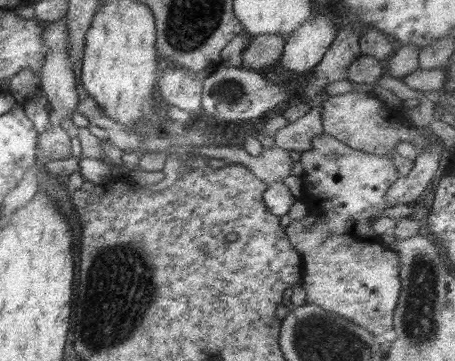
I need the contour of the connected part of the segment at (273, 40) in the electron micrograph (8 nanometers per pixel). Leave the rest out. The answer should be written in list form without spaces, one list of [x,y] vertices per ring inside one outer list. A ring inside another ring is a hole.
[[[257,35],[242,52],[240,67],[264,72],[277,63],[285,45],[286,39],[282,35]]]

